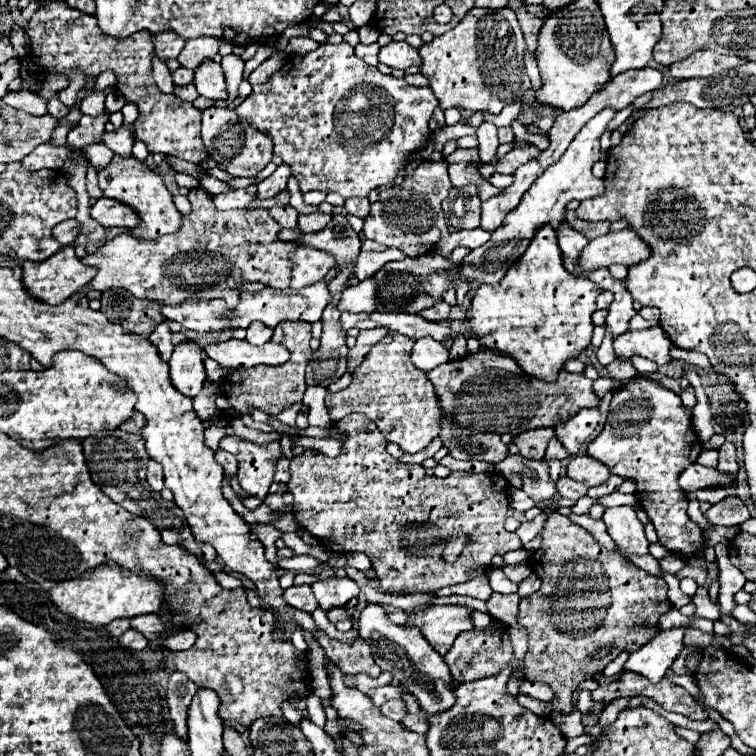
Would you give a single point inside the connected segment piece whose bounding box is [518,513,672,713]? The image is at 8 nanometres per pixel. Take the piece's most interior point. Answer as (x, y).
(590, 596)

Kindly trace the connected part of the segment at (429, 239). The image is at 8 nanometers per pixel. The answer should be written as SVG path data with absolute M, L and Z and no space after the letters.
M422 161L404 179L402 185L394 185L382 191L378 201L372 203L370 215L364 219L364 237L386 247L396 247L408 257L418 257L434 251L434 243L438 243L442 235L448 235L442 201L448 197L452 183L446 165L446 161Z

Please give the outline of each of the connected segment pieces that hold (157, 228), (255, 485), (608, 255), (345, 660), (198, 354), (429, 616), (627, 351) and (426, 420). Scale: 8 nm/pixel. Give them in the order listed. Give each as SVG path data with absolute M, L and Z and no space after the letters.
M114 155L112 163L98 173L98 181L100 181L100 189L102 189L104 197L116 199L116 201L132 207L138 213L140 223L132 229L134 237L156 239L160 235L178 231L178 227L182 225L182 215L174 207L172 195L168 193L162 177L156 175L154 171L150 171L142 161L136 161L134 157L126 159L126 157Z
M222 437L220 449L232 453L238 459L240 487L250 495L264 499L274 481L276 463L284 455L280 441L256 445L240 437Z
M622 229L616 233L610 231L602 237L596 237L584 247L578 259L576 277L582 277L588 271L610 267L614 263L630 267L648 257L650 257L650 247L632 229Z
M318 631L316 639L326 651L326 657L344 673L368 673L374 667L370 644L359 636L352 643L342 643L328 637L324 631Z
M196 343L176 345L170 359L170 381L186 397L196 397L204 385L206 371L202 365L202 349Z
M440 605L440 607L424 607L422 611L424 611L424 613L420 613L420 615L410 615L410 619L418 619L418 621L414 621L414 623L418 623L422 635L428 639L428 643L430 643L442 657L450 651L454 639L456 639L462 631L470 631L470 627L474 627L474 623L472 623L472 609L470 609L470 607L462 607L462 605Z
M652 327L652 329L642 329L642 331L628 331L620 335L614 341L614 351L616 357L646 357L652 359L658 365L666 365L670 361L670 337L662 331L662 327Z
M386 333L376 343L362 365L352 375L352 383L334 395L326 395L332 421L344 419L350 411L360 411L370 417L380 433L396 443L404 453L422 451L436 435L440 425L440 405L436 391L424 371L418 371L410 361L414 339L400 333Z

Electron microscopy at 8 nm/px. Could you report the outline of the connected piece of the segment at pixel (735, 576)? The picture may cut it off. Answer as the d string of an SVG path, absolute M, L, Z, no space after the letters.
M718 543L716 547L716 559L718 559L718 581L720 581L720 597L718 597L718 605L720 611L730 615L734 609L734 593L738 593L746 579L744 575L730 563L728 559L728 547L724 543Z

